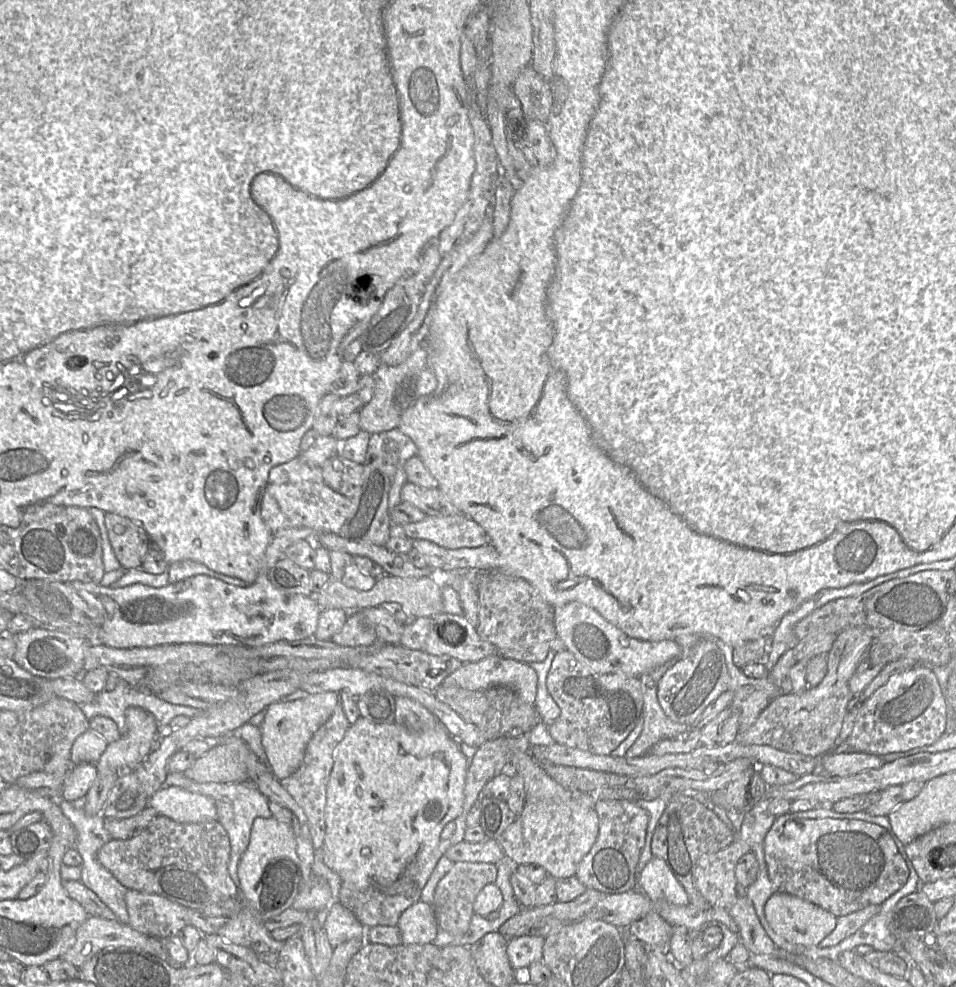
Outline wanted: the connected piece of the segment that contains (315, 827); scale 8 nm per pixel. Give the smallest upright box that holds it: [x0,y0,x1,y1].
[280,702,350,851]

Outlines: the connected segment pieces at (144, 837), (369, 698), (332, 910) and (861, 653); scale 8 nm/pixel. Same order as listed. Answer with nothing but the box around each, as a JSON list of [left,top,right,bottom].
[[98,815,236,909],[357,689,396,724],[324,902,366,949],[736,626,873,757]]

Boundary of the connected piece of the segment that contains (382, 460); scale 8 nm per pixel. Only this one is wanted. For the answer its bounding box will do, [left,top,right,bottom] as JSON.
[339,432,398,547]

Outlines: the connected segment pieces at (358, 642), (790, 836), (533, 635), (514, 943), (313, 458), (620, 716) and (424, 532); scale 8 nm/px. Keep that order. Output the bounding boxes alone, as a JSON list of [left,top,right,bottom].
[[331,611,376,647],[764,813,909,918],[473,571,559,665],[506,935,545,969],[299,429,340,466],[547,650,643,755],[402,512,490,549]]

